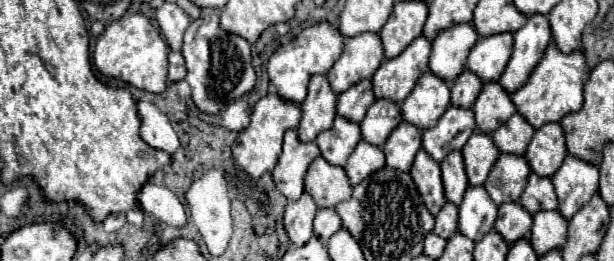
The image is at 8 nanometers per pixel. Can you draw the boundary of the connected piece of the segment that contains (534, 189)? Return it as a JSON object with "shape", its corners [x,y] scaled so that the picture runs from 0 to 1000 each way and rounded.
{"shape":[[[866,659],[847,774],[863,820],[873,820],[876,805],[906,805],[909,759],[906,759],[899,690],[893,674],[876,674]]]}

